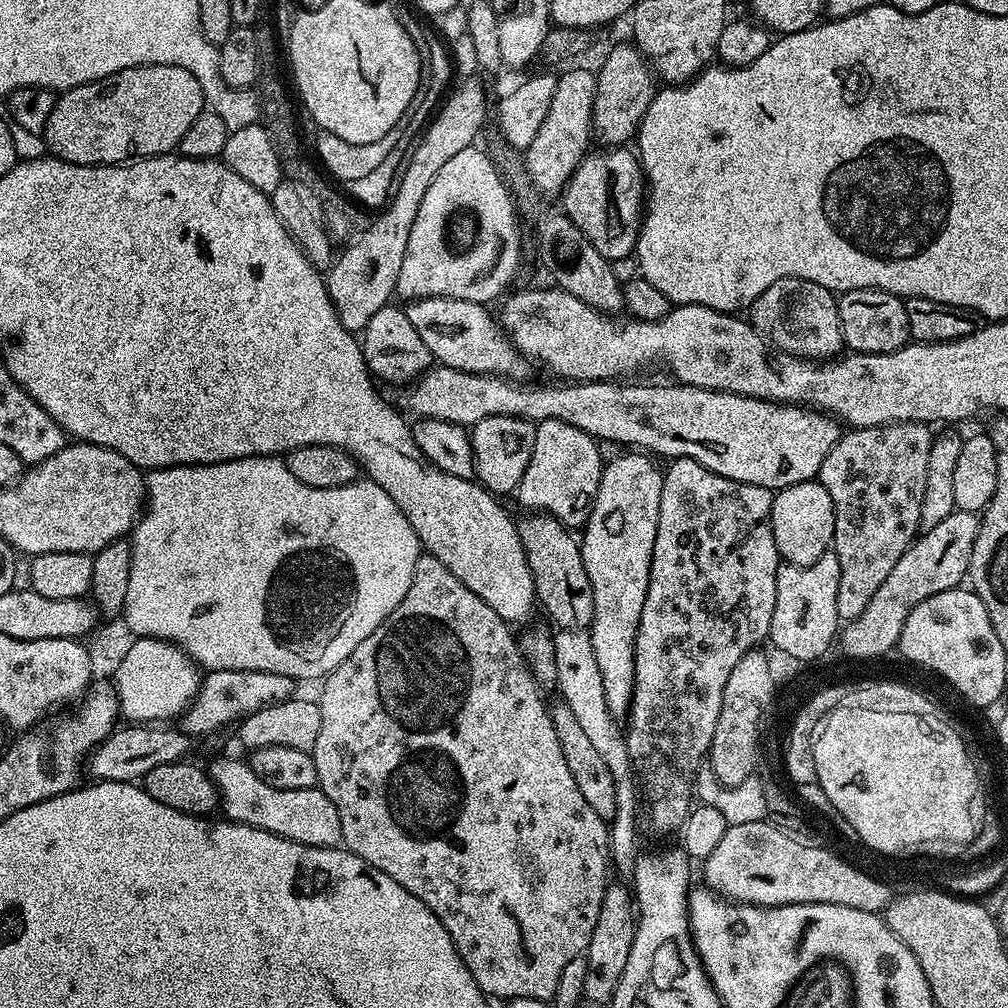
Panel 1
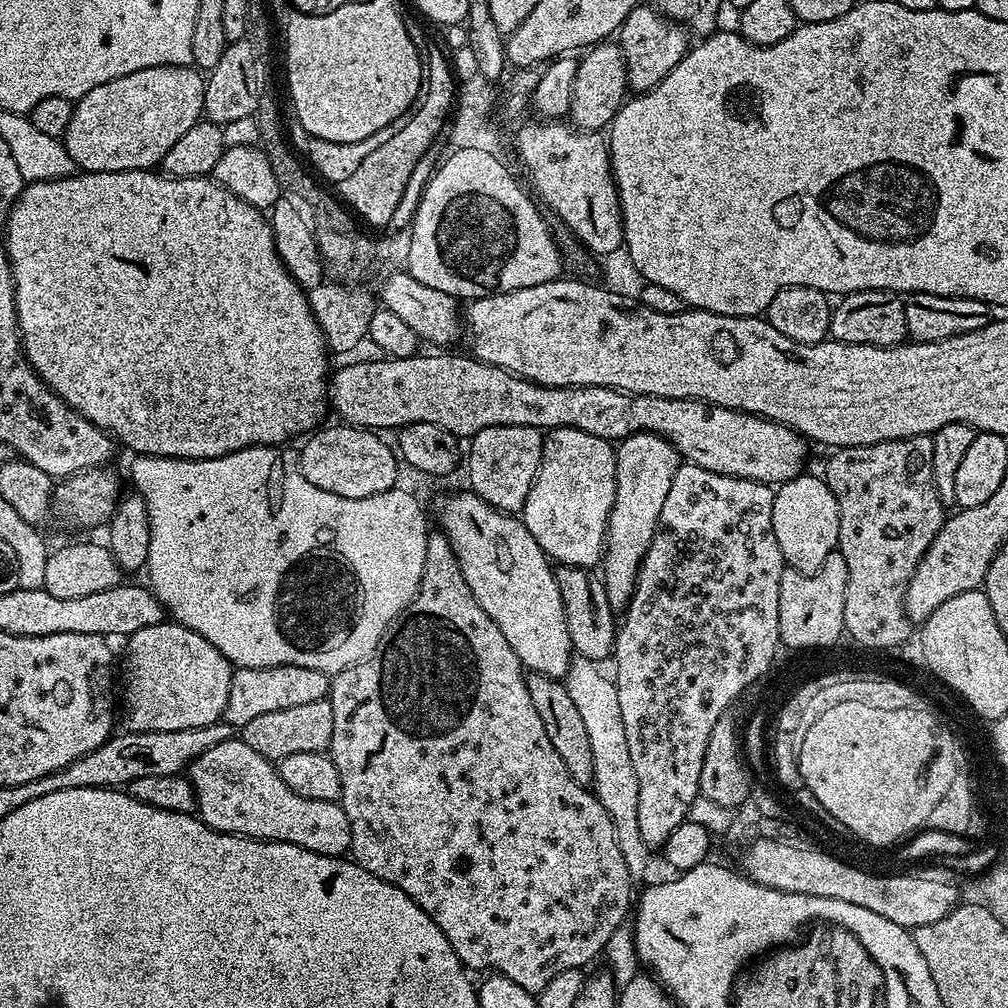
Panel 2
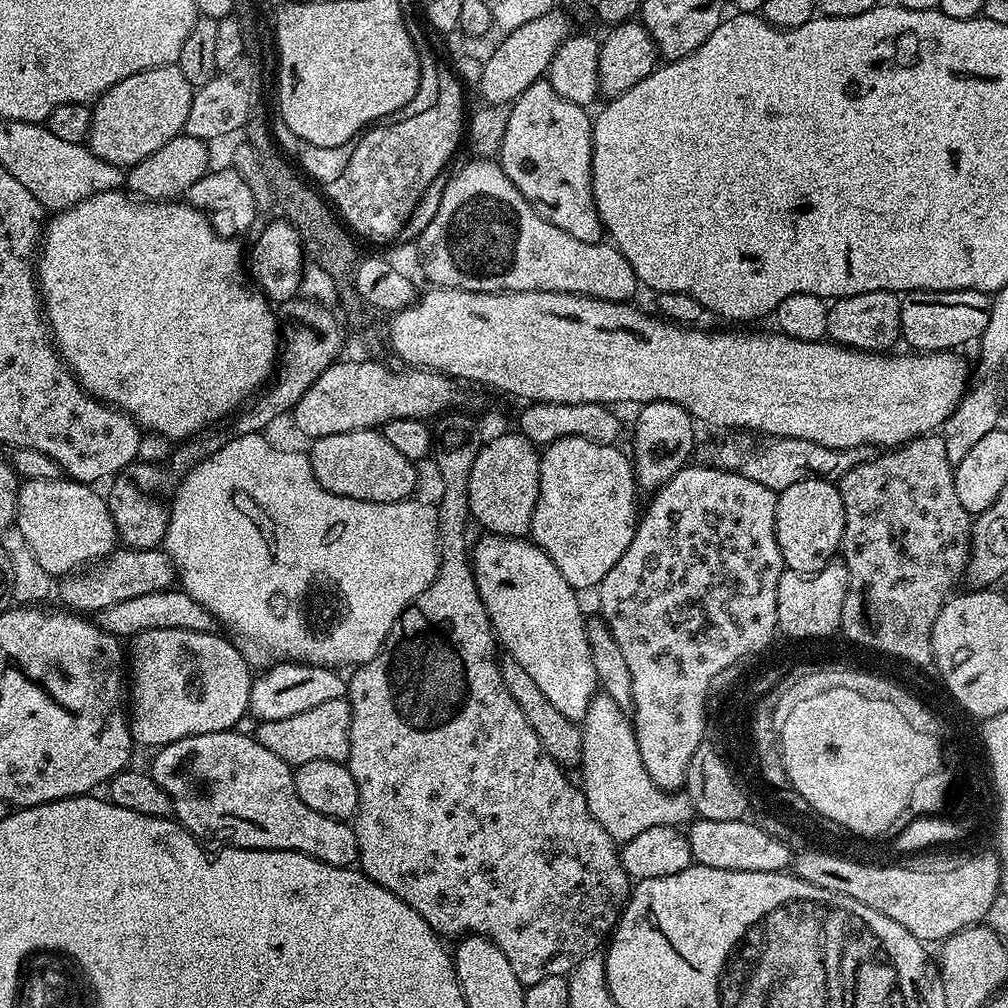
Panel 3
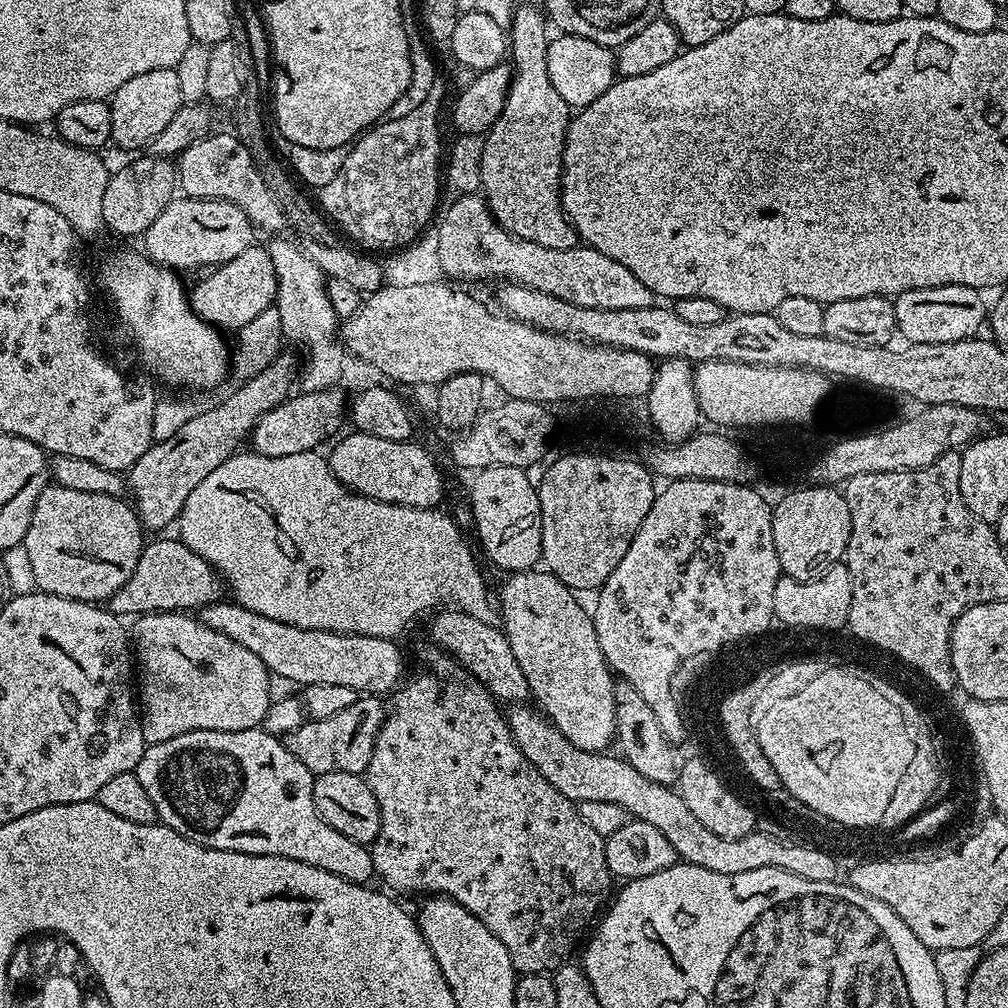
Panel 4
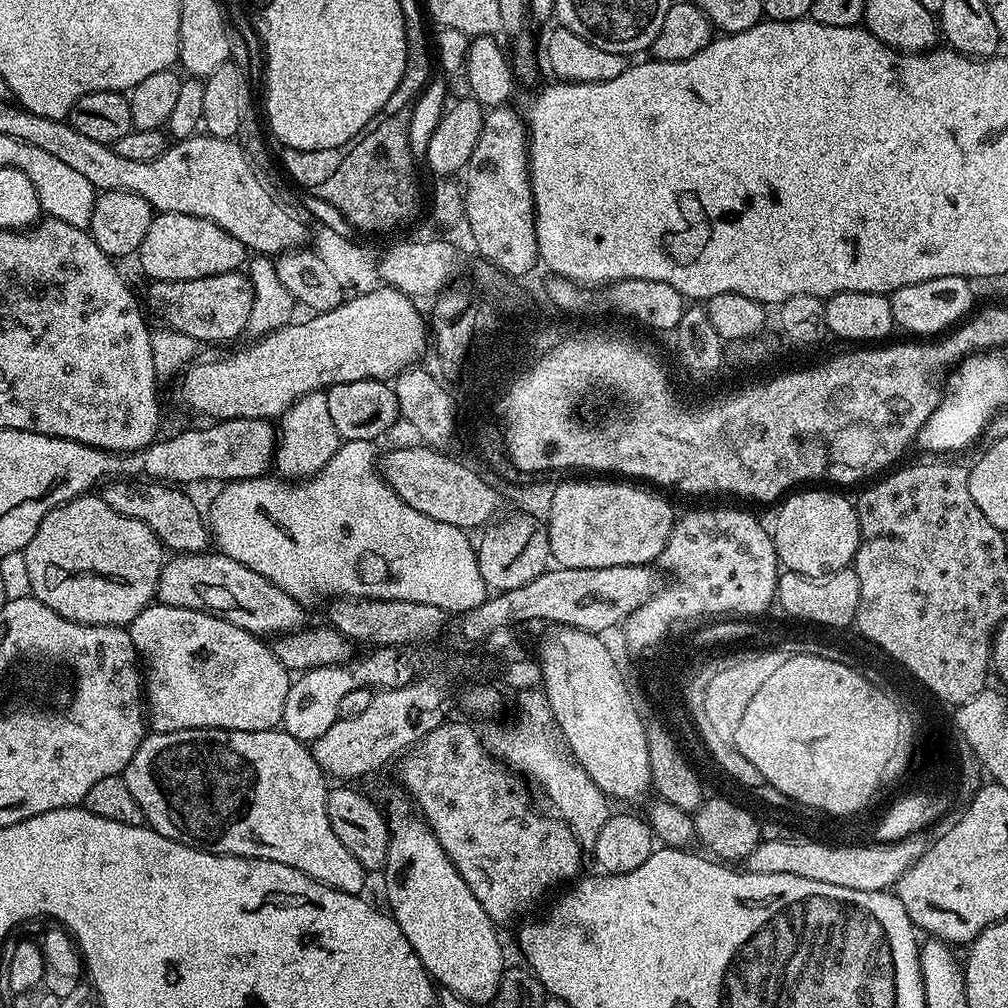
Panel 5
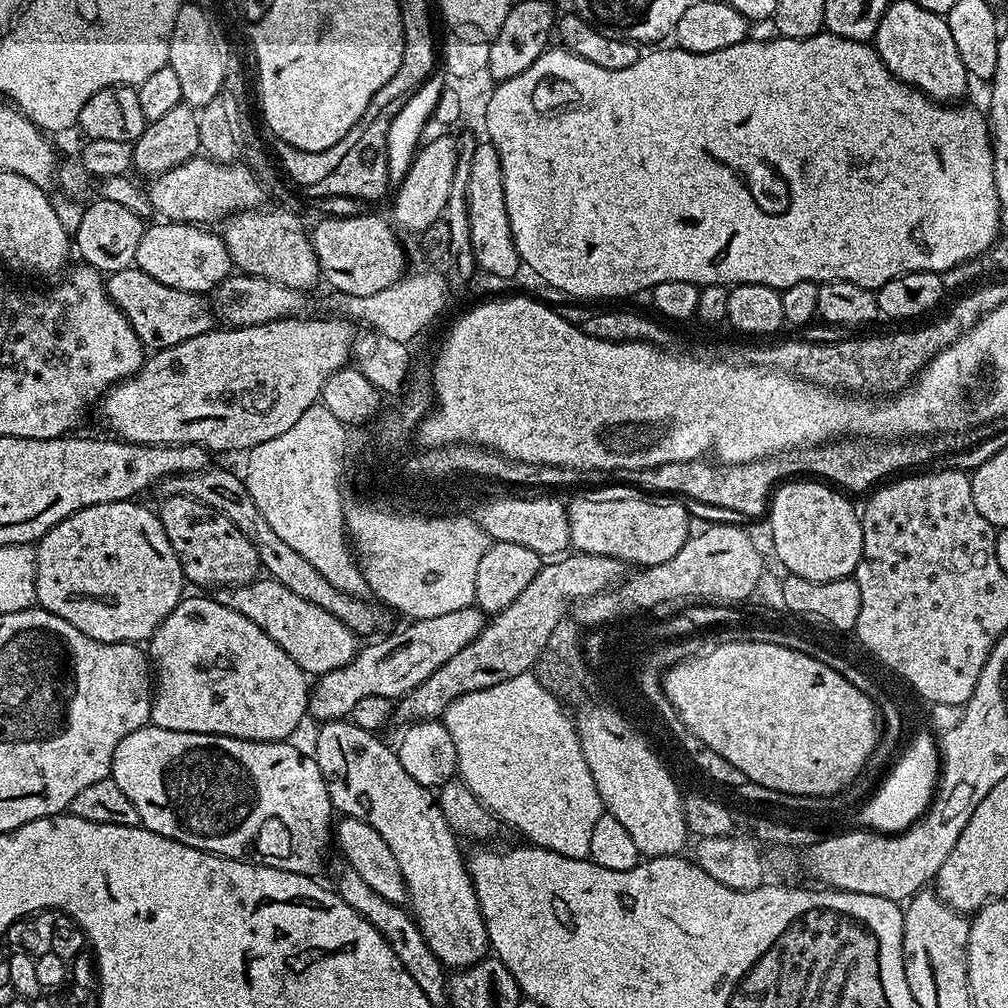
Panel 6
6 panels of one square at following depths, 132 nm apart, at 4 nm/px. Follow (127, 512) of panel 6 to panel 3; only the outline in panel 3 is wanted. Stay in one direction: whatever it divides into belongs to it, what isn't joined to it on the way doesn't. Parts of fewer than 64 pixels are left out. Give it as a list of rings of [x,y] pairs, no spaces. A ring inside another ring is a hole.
[[[71,478],[25,480],[19,485],[16,494],[15,527],[20,528],[22,538],[30,542],[30,550],[34,550],[34,558],[38,558],[42,570],[49,572],[53,578],[63,577],[69,570],[83,565],[80,564],[83,560],[95,561],[97,558],[107,558],[117,551],[118,537],[114,518],[108,509],[107,499],[101,493],[99,496],[96,490],[95,487],[81,484],[80,481]]]

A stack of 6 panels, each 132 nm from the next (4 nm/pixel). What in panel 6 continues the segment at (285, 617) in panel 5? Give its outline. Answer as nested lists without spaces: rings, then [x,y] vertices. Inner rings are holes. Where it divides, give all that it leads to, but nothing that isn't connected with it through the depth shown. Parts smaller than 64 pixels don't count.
[[[257,578],[251,584],[221,588],[215,593],[214,598],[230,610],[238,610],[242,618],[250,618],[250,622],[254,622],[258,630],[270,634],[270,638],[274,638],[274,642],[278,642],[278,646],[282,646],[282,650],[286,650],[286,654],[290,654],[290,658],[294,658],[294,662],[298,662],[298,666],[307,672],[309,677],[319,678],[330,670],[338,670],[350,663],[357,654],[358,637],[350,630],[350,626],[338,622],[338,618],[334,618],[330,610],[322,610],[322,606],[314,606],[314,602],[306,602],[306,598],[298,598],[298,594],[286,590],[286,586],[282,586],[282,582],[277,580]]]

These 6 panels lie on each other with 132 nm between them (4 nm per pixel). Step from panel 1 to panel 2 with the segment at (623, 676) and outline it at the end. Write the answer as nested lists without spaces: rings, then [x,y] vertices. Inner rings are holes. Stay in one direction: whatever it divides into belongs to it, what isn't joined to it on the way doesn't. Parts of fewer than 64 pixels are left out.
[[[634,432],[615,445],[616,449],[616,493],[614,506],[608,519],[608,533],[604,536],[602,569],[604,568],[604,593],[614,610],[628,607],[636,589],[636,579],[646,550],[654,538],[658,526],[658,514],[670,494],[670,482],[680,469],[680,451],[662,437],[652,432]]]

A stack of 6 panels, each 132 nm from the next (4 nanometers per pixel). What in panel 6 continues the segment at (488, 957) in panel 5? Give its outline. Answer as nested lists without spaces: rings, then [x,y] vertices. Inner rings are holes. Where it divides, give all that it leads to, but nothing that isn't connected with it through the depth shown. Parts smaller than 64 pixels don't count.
[[[347,719],[329,720],[321,723],[319,728],[314,759],[318,762],[318,770],[322,770],[332,807],[341,817],[353,816],[359,820],[368,820],[370,826],[374,826],[374,830],[386,838],[386,846],[390,846],[398,867],[402,869],[402,878],[408,887],[410,915],[420,927],[422,938],[426,938],[426,946],[434,950],[434,954],[448,970],[469,968],[471,964],[485,959],[489,955],[490,945],[486,922],[478,906],[478,894],[468,873],[465,853],[460,853],[456,845],[457,833],[448,825],[433,789],[414,782],[414,778],[402,770],[402,762],[396,757],[395,747],[387,748],[377,733],[367,732]]]

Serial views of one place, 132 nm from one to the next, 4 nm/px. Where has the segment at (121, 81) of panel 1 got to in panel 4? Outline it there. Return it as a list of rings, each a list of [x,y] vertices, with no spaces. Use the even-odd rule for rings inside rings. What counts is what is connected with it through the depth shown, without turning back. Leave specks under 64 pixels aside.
[[[175,68],[150,70],[146,74],[138,74],[118,86],[118,90],[110,98],[112,106],[112,138],[111,143],[120,148],[147,149],[149,142],[158,138],[162,130],[178,114],[184,104],[182,89],[178,86],[178,74]]]

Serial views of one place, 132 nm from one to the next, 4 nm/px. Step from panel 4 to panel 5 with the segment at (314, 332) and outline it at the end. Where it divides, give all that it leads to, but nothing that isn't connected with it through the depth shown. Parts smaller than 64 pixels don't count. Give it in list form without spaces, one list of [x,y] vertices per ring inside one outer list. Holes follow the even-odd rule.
[[[327,391],[308,392],[293,402],[278,420],[278,447],[274,468],[284,478],[307,478],[316,475],[334,458],[341,446],[338,430],[330,418],[330,406],[326,406]]]

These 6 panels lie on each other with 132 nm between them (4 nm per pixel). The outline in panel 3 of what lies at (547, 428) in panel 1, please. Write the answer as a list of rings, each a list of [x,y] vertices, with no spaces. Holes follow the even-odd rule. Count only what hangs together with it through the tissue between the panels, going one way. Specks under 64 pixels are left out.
[[[567,436],[561,440],[554,441],[553,444],[547,445],[540,452],[540,493],[538,494],[538,502],[534,506],[534,518],[532,519],[530,536],[534,543],[552,559],[554,566],[558,566],[562,578],[566,578],[568,585],[577,590],[583,590],[583,588],[595,589],[599,586],[602,578],[606,578],[606,574],[610,574],[610,566],[614,566],[618,562],[618,558],[622,558],[622,554],[626,554],[626,550],[636,533],[636,525],[638,523],[636,476],[632,472],[631,459],[627,455],[623,456],[618,449],[619,447],[616,444],[599,444],[581,436]]]

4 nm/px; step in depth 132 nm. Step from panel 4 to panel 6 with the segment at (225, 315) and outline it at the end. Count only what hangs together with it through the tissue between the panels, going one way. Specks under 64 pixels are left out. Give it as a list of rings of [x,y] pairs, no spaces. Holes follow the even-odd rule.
[[[123,268],[107,277],[108,297],[122,310],[130,322],[134,334],[148,350],[178,346],[198,334],[213,331],[214,312],[209,301],[199,292],[174,290],[174,286],[162,286],[158,278],[150,278],[141,268]]]

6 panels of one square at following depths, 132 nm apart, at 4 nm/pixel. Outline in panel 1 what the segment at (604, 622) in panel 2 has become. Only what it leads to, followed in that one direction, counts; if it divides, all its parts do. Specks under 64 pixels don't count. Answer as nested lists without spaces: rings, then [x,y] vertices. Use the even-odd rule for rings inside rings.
[[[524,514],[516,529],[522,538],[524,553],[532,571],[539,607],[548,611],[557,629],[587,629],[594,614],[594,594],[586,566],[582,562],[577,537],[559,520],[547,514]]]

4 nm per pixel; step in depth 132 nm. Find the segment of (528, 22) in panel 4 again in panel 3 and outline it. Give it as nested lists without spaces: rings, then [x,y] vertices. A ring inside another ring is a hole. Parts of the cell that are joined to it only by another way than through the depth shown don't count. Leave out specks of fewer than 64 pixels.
[[[541,78],[513,100],[508,108],[506,134],[498,153],[498,163],[506,178],[522,194],[522,198],[542,218],[546,218],[558,230],[591,244],[601,243],[605,235],[604,225],[592,197],[592,125],[593,117],[587,116],[581,105],[558,96],[547,79]]]

